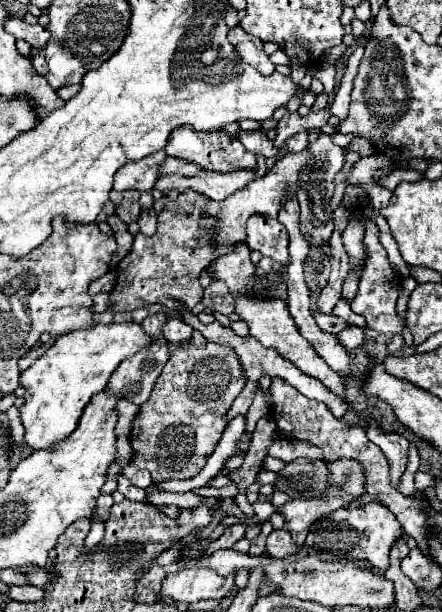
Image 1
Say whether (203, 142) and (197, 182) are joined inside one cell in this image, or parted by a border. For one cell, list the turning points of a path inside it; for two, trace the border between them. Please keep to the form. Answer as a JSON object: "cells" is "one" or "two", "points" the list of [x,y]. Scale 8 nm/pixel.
{"cells":"two","points":[[201,170],[218,173],[229,173],[232,171],[239,171],[240,169],[256,170],[257,155]]}

